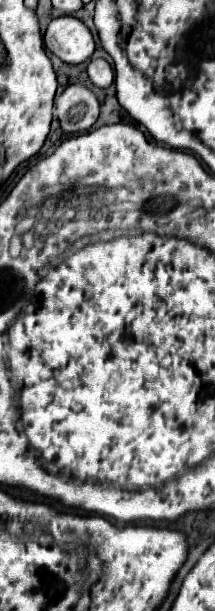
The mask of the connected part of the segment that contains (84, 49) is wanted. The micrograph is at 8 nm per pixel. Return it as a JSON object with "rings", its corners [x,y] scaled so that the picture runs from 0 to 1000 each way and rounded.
{"rings":[[[279,26],[223,39],[205,75],[307,105],[381,105],[437,88],[437,62],[381,33]]]}

